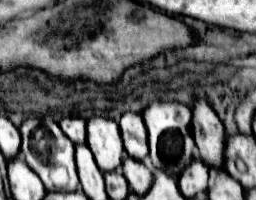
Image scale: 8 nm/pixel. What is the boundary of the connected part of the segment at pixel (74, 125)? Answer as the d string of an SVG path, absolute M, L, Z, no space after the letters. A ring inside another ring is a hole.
M68 116L68 118L62 118L58 124L60 124L62 132L64 132L74 144L84 144L84 142L86 142L86 120L84 120L84 118Z

